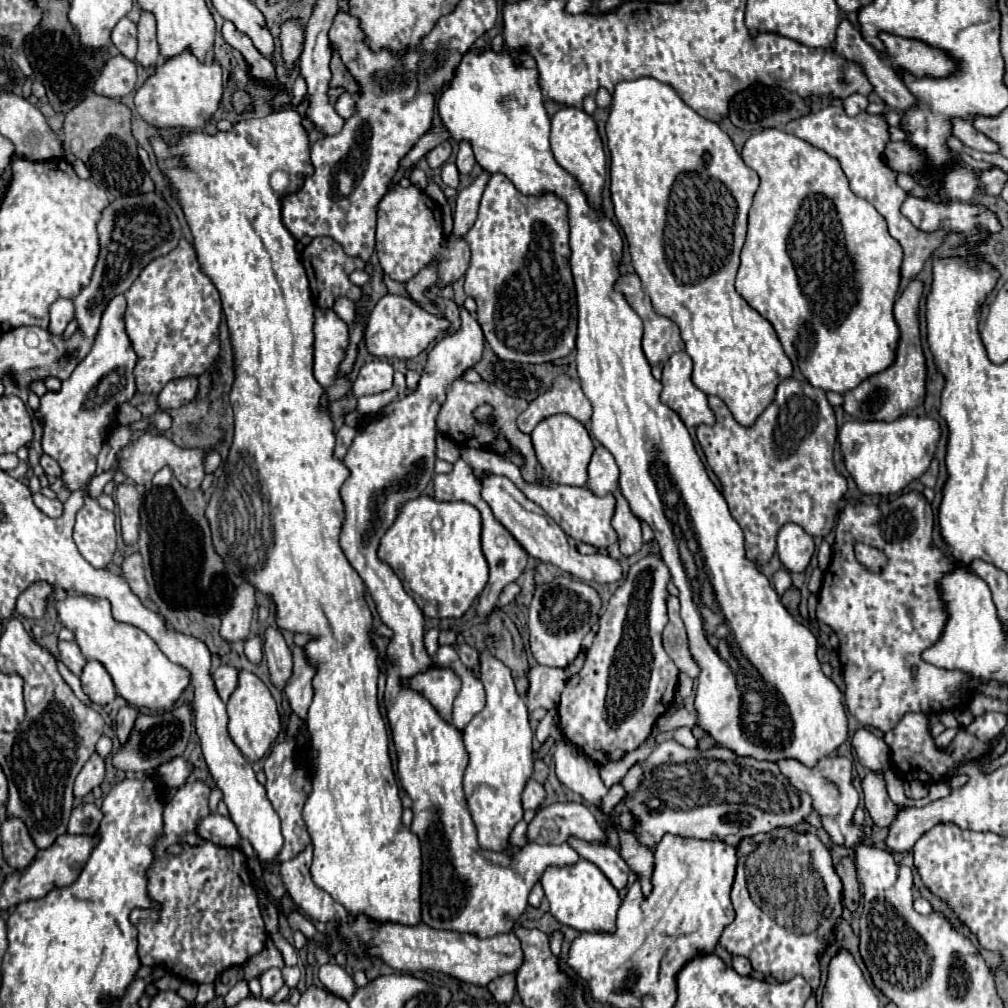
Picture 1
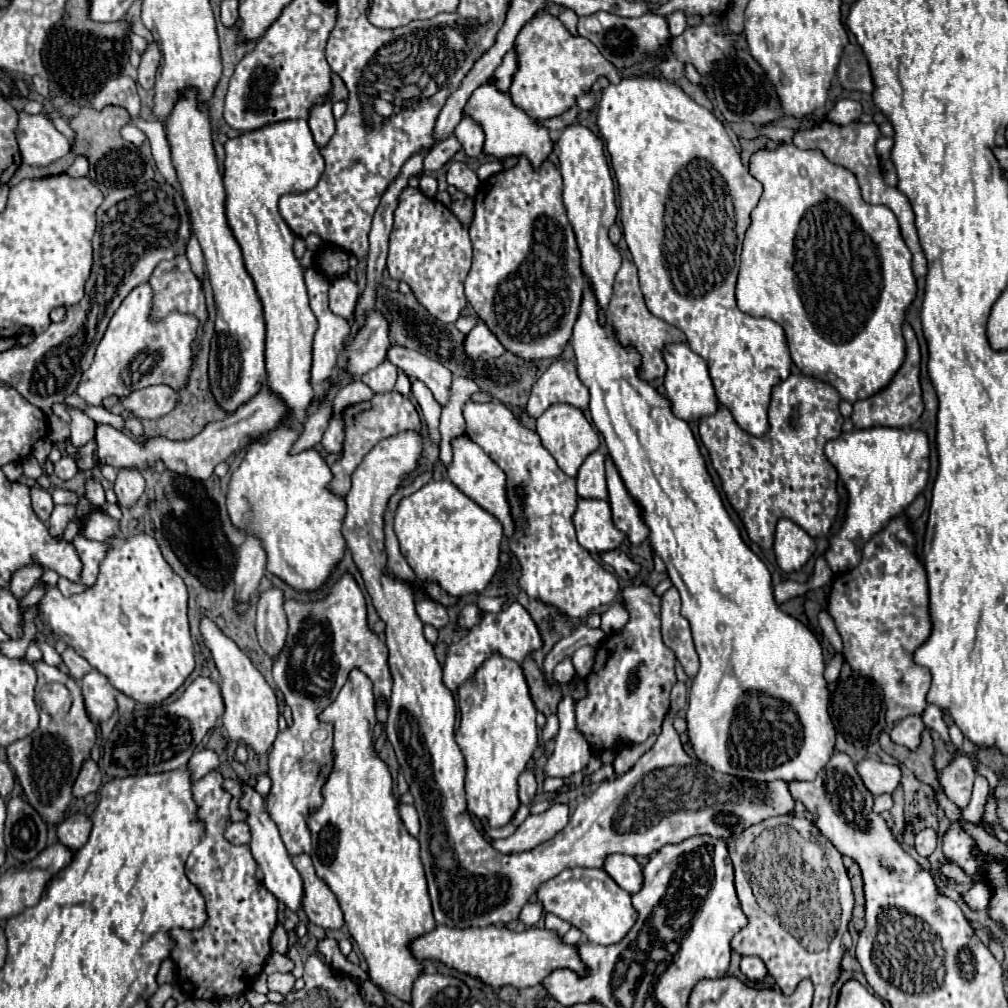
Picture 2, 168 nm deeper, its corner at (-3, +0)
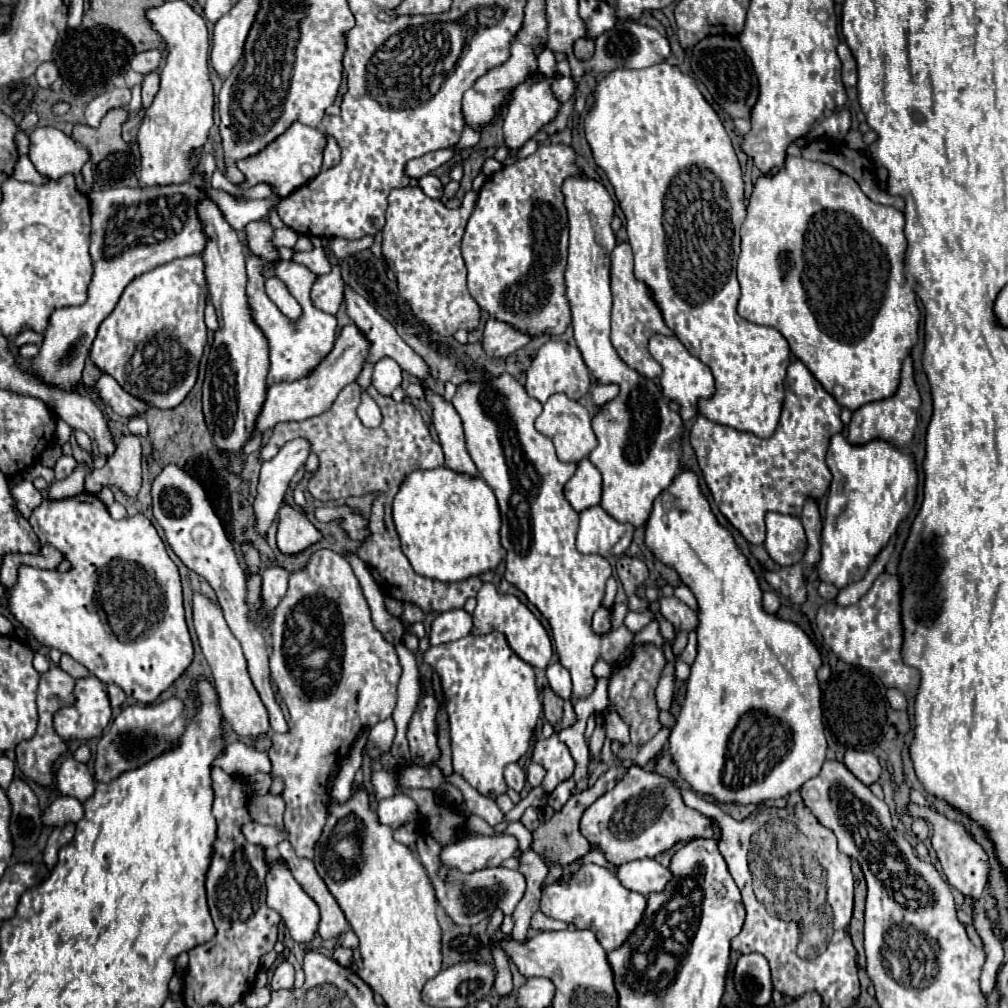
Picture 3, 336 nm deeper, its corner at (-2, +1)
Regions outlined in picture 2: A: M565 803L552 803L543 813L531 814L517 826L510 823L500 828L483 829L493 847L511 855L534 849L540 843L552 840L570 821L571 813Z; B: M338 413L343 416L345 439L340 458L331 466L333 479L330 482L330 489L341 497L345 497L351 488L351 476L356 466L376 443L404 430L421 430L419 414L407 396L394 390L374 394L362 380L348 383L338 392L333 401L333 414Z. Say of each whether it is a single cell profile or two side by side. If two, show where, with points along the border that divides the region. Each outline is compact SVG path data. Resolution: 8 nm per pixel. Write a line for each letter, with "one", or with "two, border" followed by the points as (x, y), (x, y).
A: two, border (518, 826), (505, 838), (491, 840)
B: two, border (374, 396), (368, 400), (350, 404), (341, 414)

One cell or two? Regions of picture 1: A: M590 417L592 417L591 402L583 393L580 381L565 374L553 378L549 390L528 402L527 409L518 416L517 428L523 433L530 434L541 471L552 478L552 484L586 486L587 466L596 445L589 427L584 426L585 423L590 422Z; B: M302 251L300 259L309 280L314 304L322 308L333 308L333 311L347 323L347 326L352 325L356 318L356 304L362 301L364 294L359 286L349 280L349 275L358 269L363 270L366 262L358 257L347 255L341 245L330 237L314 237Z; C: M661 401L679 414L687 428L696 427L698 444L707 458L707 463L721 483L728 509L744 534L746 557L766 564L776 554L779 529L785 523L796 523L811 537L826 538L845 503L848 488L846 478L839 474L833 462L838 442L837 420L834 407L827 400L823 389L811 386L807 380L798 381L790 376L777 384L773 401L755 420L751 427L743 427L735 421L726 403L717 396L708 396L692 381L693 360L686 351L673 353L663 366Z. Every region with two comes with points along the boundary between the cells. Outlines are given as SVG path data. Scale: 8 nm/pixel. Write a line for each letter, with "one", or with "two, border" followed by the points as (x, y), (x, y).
A: two, border (583, 424), (570, 414), (558, 412), (543, 418), (532, 429), (530, 434)
B: two, border (356, 303), (351, 298), (339, 296), (334, 301), (332, 307)
C: two, border (708, 396), (707, 403), (714, 415), (714, 422), (711, 425), (701, 423), (696, 427)

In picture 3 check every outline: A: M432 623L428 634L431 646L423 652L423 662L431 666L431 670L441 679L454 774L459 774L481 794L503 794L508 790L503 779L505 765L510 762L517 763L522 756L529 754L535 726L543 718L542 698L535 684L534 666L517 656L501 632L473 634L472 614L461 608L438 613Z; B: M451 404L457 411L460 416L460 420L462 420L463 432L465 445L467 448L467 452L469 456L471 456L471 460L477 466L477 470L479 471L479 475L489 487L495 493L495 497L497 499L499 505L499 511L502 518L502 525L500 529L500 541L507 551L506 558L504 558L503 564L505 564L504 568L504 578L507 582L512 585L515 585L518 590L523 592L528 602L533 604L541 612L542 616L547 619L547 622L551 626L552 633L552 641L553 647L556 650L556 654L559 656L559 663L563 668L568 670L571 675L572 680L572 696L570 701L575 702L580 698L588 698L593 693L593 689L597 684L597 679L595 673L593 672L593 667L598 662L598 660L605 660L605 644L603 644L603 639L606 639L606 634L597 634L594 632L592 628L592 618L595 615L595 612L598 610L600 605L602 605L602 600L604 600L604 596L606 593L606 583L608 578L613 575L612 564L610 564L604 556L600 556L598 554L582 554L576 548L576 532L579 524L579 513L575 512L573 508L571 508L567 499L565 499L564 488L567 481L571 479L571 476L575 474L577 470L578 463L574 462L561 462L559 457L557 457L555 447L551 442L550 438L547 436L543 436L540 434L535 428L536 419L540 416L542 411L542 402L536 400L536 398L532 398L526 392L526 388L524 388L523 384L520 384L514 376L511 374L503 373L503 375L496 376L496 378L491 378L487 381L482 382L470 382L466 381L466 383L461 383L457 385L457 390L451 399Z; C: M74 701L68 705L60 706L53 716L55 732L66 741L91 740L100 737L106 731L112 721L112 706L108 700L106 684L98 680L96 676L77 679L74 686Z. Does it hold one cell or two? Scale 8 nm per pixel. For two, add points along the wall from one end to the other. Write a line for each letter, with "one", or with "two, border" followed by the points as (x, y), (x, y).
A: two, border (471, 633), (453, 641), (431, 645)
B: one
C: one

